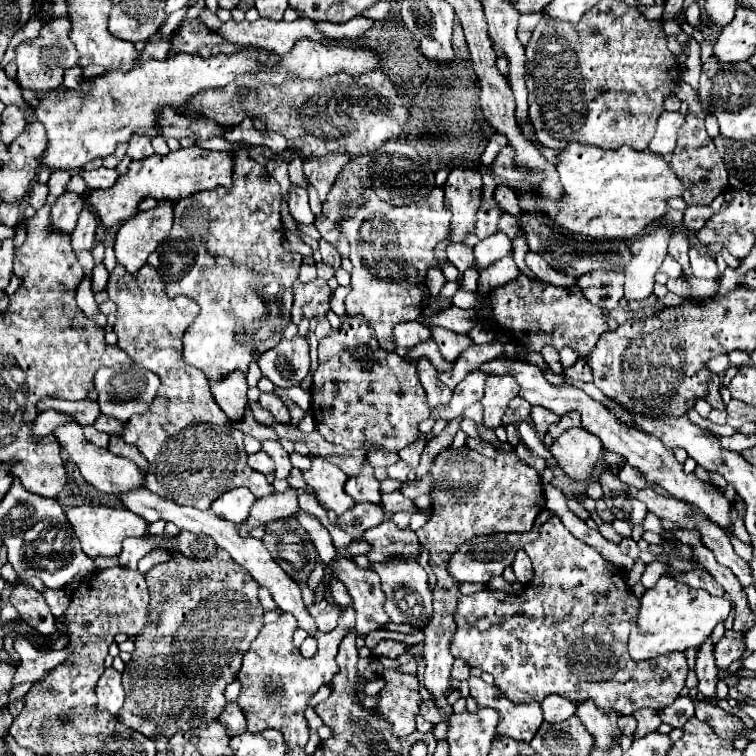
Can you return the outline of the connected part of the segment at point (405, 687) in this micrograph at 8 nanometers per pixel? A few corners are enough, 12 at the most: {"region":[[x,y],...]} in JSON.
{"region":[[380,658],[386,686],[374,712],[392,734],[416,732],[422,704],[418,678],[398,660]]}

